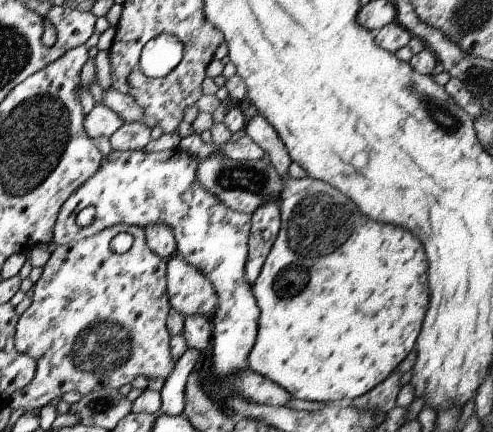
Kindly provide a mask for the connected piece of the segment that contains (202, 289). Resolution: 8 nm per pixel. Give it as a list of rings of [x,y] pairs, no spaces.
[[[178,253],[167,260],[167,293],[171,309],[184,317],[203,315],[211,319],[218,297],[210,280]]]

